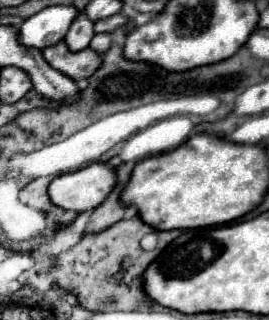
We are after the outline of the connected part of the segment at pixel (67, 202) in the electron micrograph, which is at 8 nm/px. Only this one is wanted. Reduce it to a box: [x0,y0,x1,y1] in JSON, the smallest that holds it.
[49,164,115,212]

